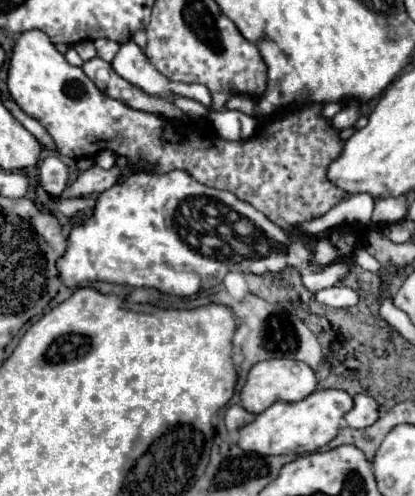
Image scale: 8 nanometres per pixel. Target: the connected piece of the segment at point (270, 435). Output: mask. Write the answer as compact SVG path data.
M340 389L314 391L306 399L294 401L294 403L276 401L264 413L256 415L252 425L246 425L244 429L240 429L238 445L244 451L254 451L260 455L314 453L320 447L326 447L338 435L338 431L342 429L344 415L352 409L352 405L354 405L354 399L346 391L340 391Z

